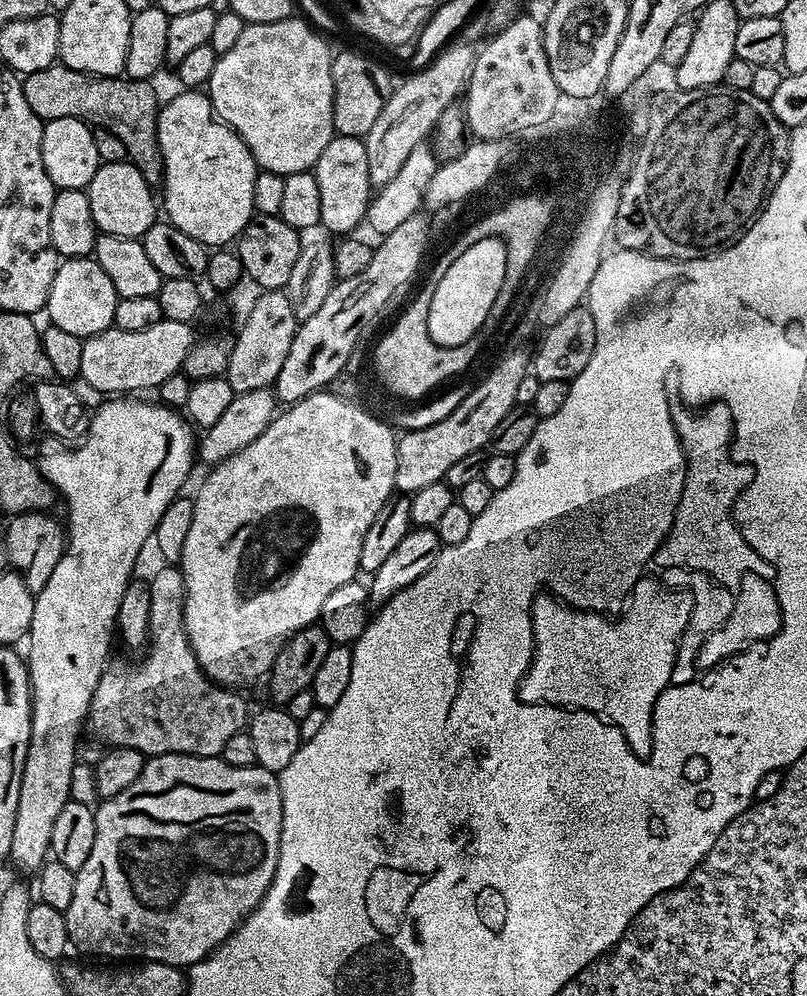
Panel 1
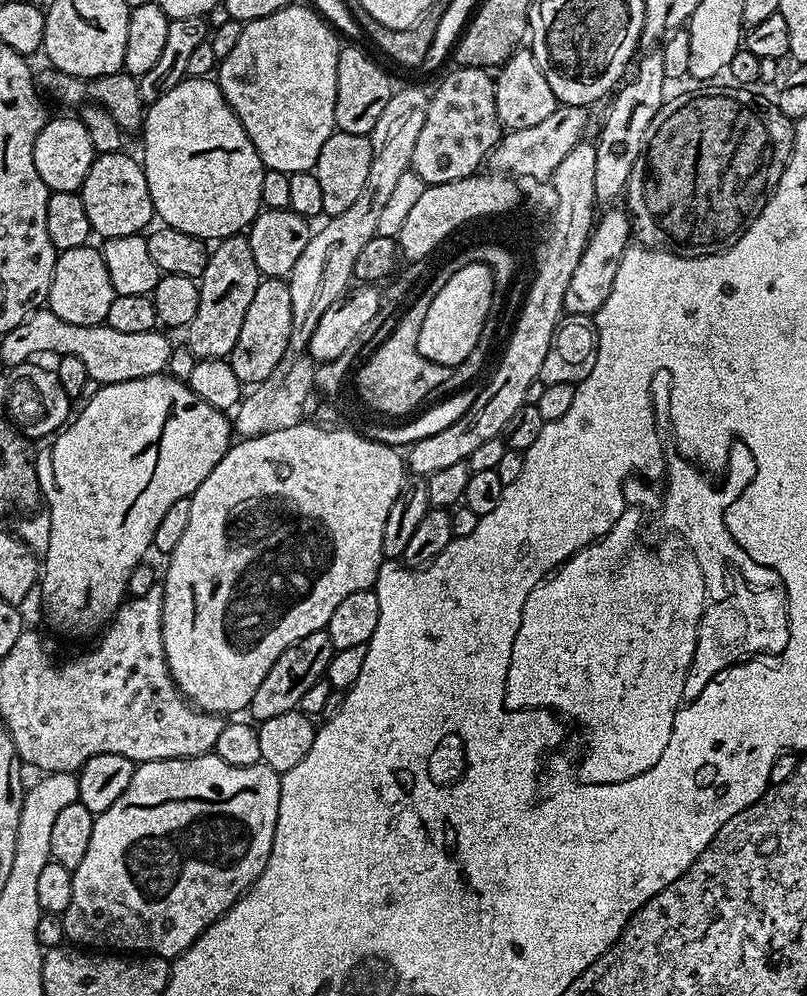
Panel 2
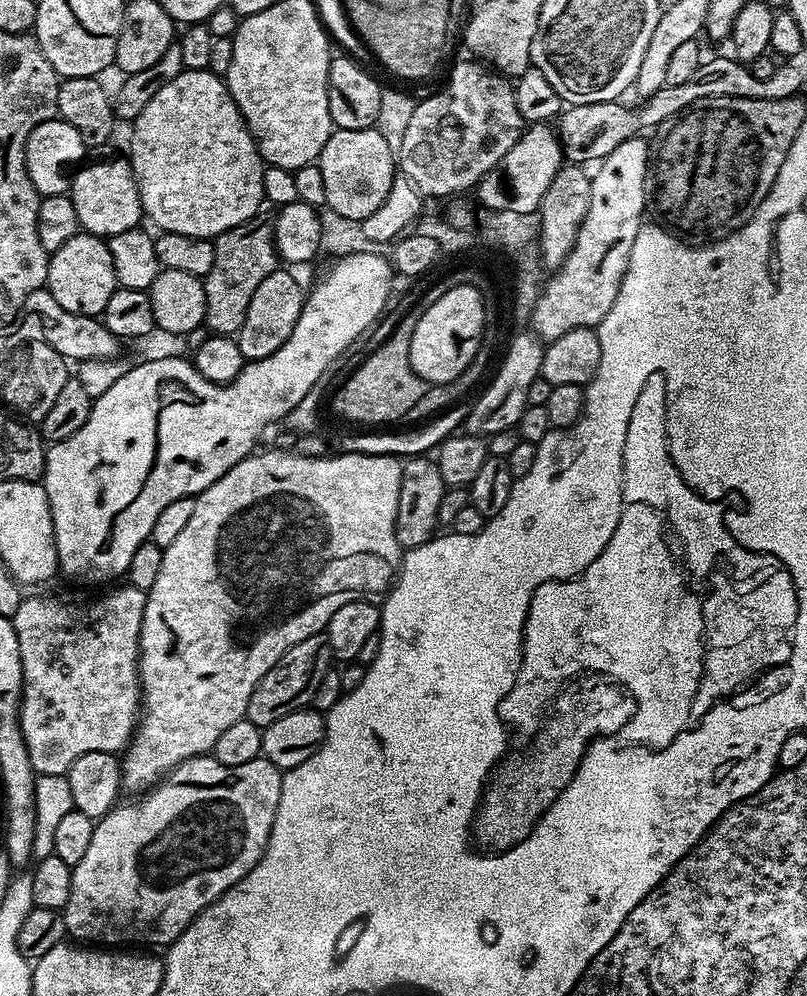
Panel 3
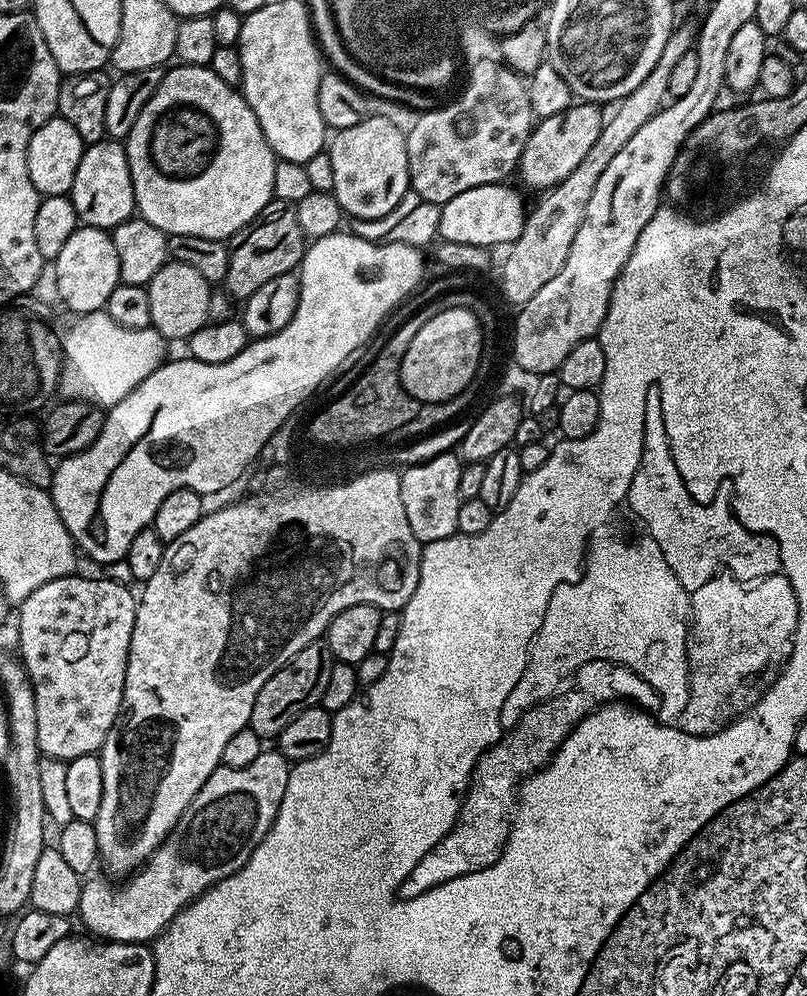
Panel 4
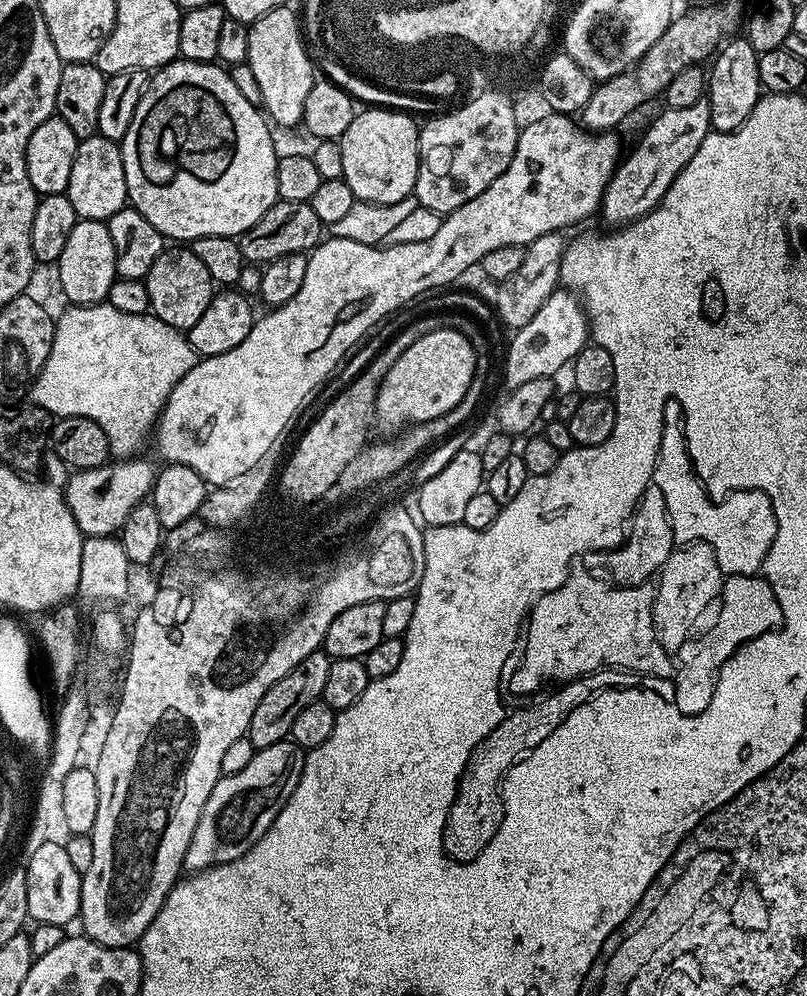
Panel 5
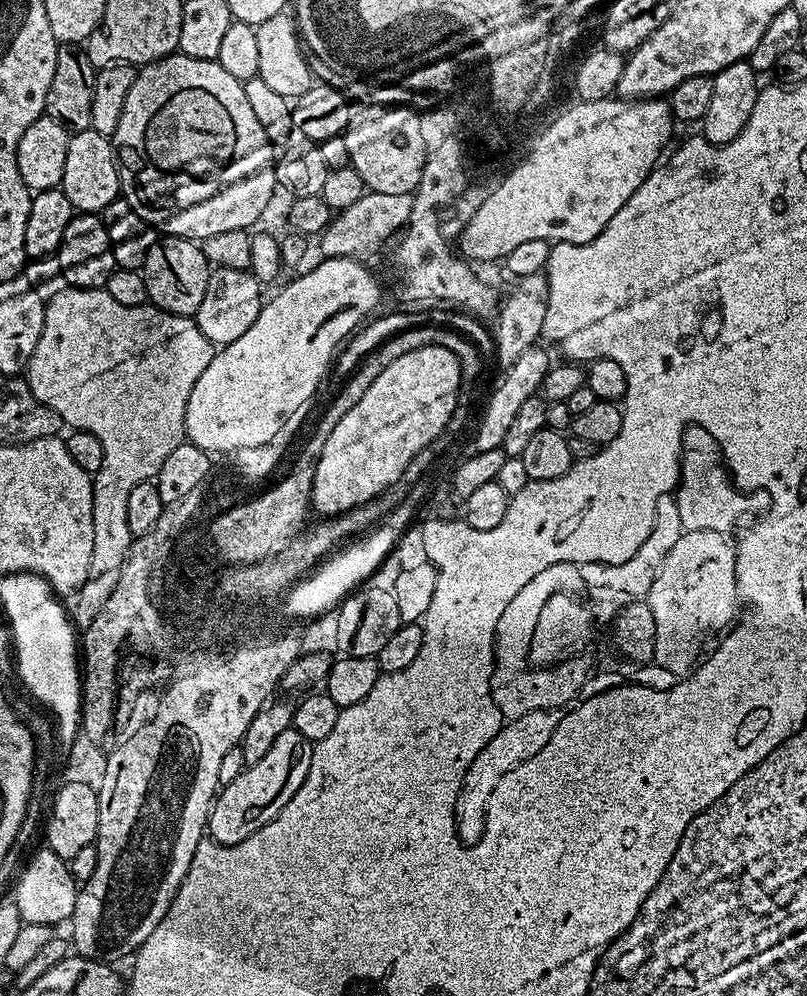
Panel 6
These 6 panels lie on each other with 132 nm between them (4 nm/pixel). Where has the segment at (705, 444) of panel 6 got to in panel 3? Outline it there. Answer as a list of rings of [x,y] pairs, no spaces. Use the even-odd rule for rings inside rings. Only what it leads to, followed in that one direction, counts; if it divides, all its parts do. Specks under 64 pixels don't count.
[[[659,374],[646,378],[638,398],[634,398],[634,410],[630,410],[626,442],[622,446],[622,494],[625,504],[642,502],[660,511],[667,527],[676,531],[684,547],[682,560],[691,575],[693,572],[696,576],[704,576],[715,566],[716,560],[729,560],[753,572],[756,575],[755,583],[761,584],[782,567],[782,561],[764,555],[763,551],[747,552],[740,545],[743,543],[728,532],[721,509],[716,509],[717,505],[713,501],[704,499],[693,490],[674,466],[666,430],[666,378]]]

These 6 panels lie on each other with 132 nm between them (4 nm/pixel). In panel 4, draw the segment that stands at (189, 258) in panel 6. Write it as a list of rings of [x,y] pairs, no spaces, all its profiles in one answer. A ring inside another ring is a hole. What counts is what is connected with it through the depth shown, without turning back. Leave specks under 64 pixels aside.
[[[169,259],[162,270],[158,270],[154,278],[150,278],[146,287],[150,298],[152,327],[164,336],[165,341],[187,341],[189,336],[193,336],[198,329],[209,323],[208,311],[212,308],[213,285],[208,284],[206,278],[198,274],[198,270],[186,266],[186,262]]]

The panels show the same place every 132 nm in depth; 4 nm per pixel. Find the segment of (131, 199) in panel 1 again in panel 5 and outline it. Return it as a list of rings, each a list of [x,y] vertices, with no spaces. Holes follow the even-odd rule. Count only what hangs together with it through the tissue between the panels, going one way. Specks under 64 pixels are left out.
[[[99,134],[79,141],[74,154],[74,167],[70,170],[67,198],[82,220],[108,221],[114,213],[128,204],[126,174],[122,166],[119,143]]]

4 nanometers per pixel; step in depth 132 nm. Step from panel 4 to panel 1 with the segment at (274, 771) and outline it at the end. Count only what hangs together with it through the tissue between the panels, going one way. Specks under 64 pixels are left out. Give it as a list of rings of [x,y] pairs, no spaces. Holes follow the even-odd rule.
[[[171,752],[169,756],[151,757],[145,763],[142,774],[138,774],[138,782],[126,786],[122,794],[103,801],[99,806],[101,808],[95,809],[94,850],[90,850],[90,858],[86,858],[86,862],[82,862],[80,869],[75,872],[74,898],[64,913],[73,949],[81,948],[96,956],[113,956],[116,962],[135,958],[140,962],[157,960],[163,964],[191,966],[205,960],[231,932],[235,932],[244,923],[245,918],[260,905],[272,884],[282,838],[282,794],[277,773],[267,772],[259,766],[230,766],[223,758],[214,756],[180,756],[177,752]]]

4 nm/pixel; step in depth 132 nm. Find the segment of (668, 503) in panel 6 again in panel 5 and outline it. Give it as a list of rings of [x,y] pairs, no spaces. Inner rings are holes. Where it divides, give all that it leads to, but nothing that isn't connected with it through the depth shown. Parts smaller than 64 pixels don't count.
[[[650,483],[632,512],[623,544],[607,553],[608,560],[601,562],[599,571],[609,572],[604,574],[620,586],[644,586],[663,568],[666,558],[670,558],[673,547],[674,541],[666,514],[666,502],[662,502],[662,490],[658,490],[656,484]]]

